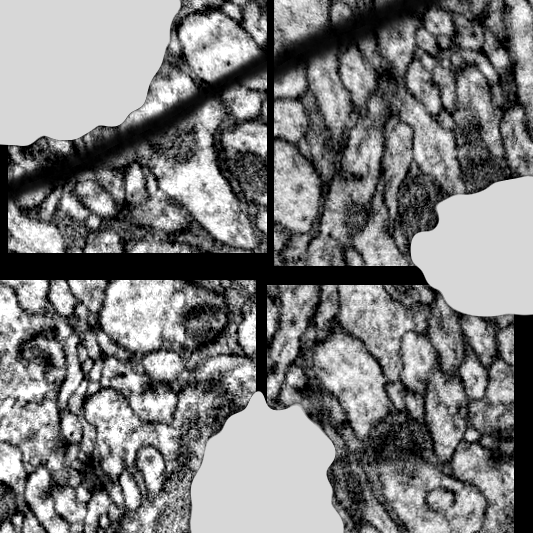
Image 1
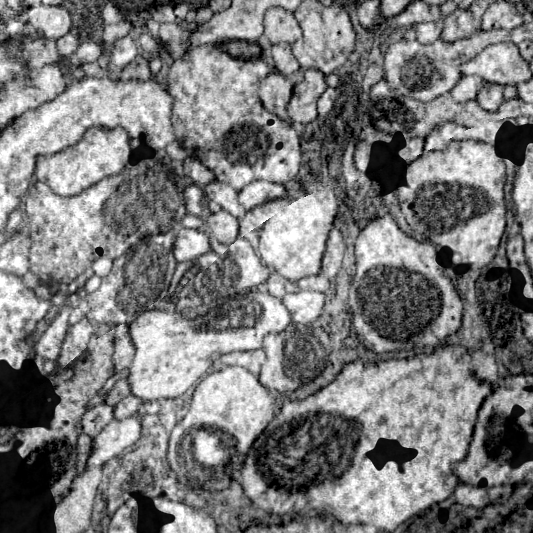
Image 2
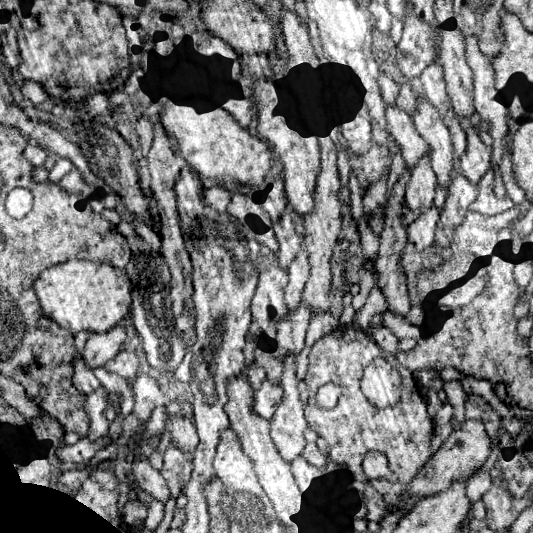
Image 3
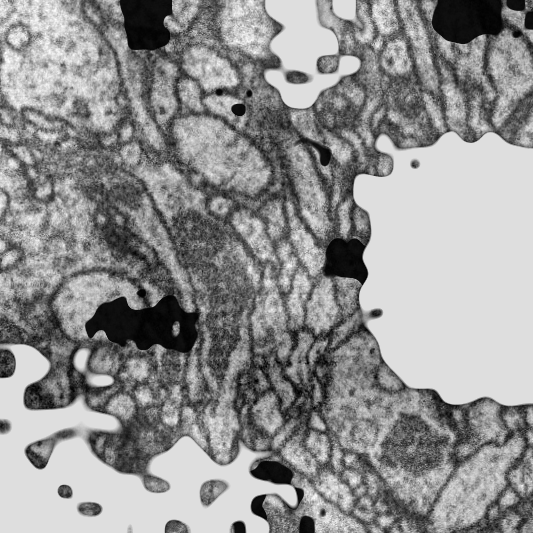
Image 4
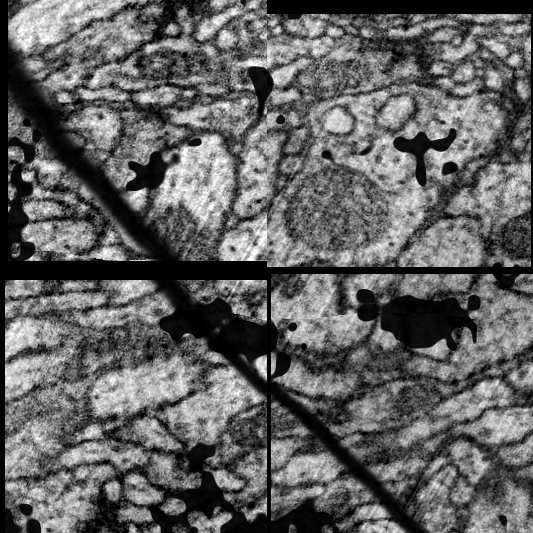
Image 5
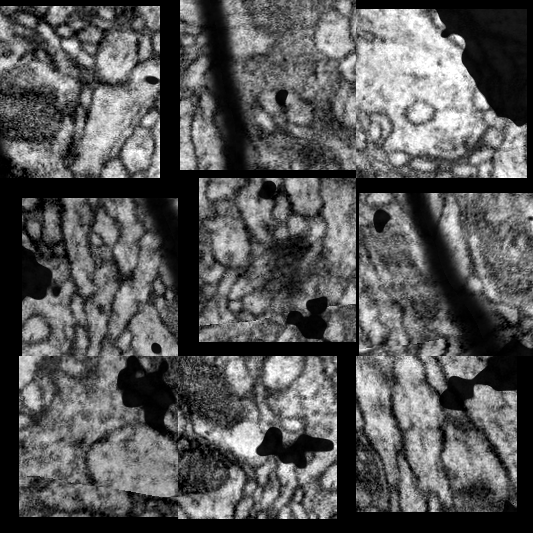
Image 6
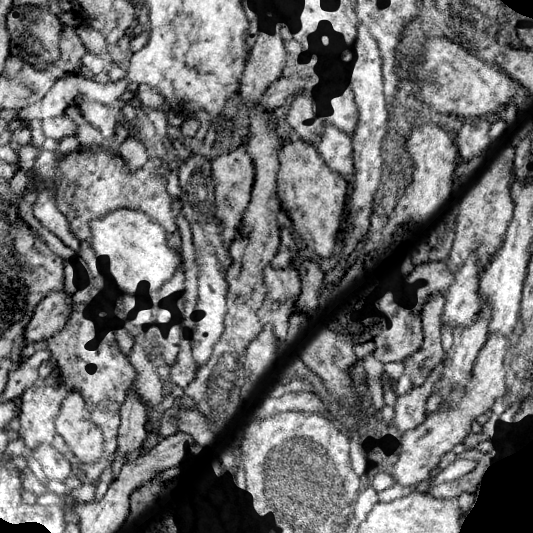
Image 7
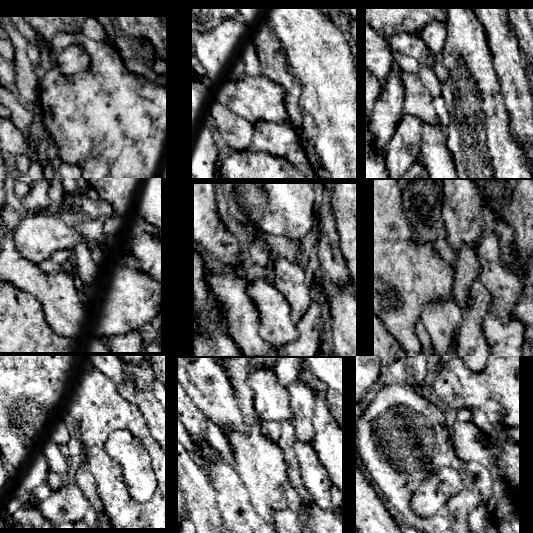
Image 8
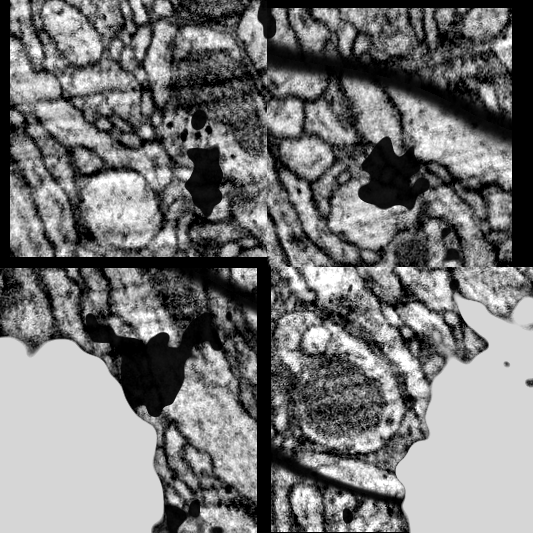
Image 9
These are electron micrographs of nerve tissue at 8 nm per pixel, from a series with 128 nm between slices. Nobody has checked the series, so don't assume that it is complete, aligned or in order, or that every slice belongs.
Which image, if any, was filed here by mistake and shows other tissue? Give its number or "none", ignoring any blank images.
2

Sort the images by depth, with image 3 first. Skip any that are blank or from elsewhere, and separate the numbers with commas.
3, 4, 6, 7, 9, 8, 1, 5

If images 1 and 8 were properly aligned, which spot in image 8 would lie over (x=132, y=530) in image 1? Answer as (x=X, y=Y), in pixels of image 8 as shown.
(x=118, y=513)

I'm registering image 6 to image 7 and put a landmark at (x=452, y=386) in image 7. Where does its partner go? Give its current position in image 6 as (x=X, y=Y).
(x=310, y=279)

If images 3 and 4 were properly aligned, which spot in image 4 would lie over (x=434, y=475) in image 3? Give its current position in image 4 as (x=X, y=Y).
(x=447, y=464)

